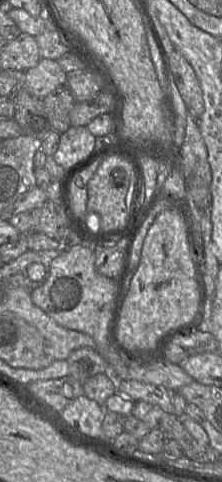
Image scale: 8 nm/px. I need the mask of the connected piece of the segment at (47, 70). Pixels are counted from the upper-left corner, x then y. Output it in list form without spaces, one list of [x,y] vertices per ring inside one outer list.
[[[41,58],[39,63],[25,72],[24,89],[31,95],[43,99],[48,94],[66,85],[68,74],[56,60]]]

